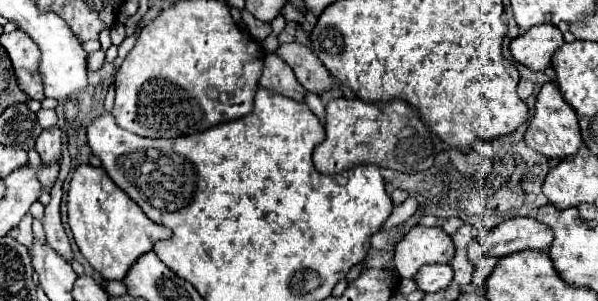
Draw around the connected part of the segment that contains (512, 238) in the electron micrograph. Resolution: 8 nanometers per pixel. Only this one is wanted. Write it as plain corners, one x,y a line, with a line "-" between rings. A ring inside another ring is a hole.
510,218
500,222
488,236
474,238
468,248
468,258
474,266
476,260
484,260
488,256
508,256
522,250
542,250
550,246
552,232
544,224
534,218

